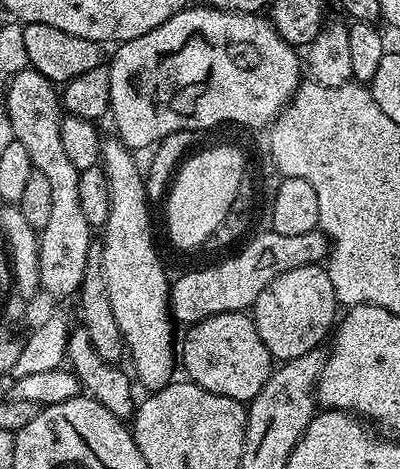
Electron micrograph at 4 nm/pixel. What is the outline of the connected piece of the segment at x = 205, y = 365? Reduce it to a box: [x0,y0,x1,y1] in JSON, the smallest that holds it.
[179,310,275,403]

